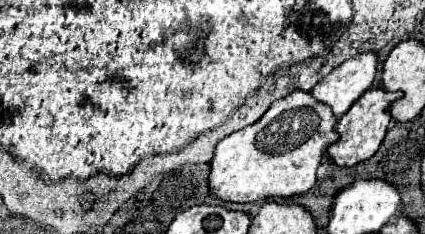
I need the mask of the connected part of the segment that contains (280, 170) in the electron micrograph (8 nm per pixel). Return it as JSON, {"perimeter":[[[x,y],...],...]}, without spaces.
{"perimeter":[[[292,91],[288,97],[282,97],[270,105],[270,109],[252,125],[224,137],[216,145],[216,155],[210,161],[210,189],[216,191],[216,195],[224,201],[232,203],[252,203],[266,197],[292,197],[308,191],[316,183],[316,171],[320,167],[322,155],[326,149],[338,141],[336,131],[338,117],[328,109],[328,105],[322,105],[312,97],[312,93],[306,91]]]}

